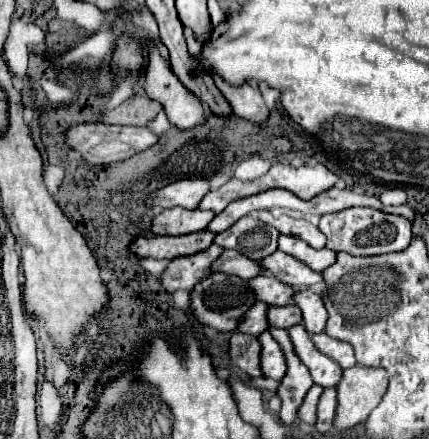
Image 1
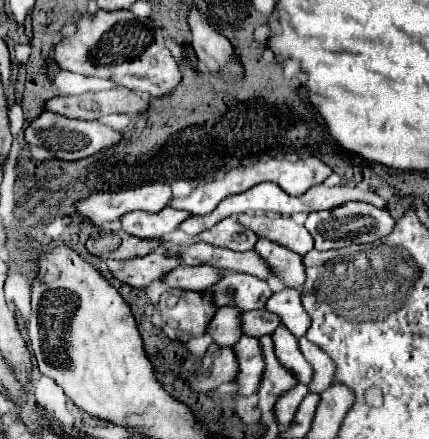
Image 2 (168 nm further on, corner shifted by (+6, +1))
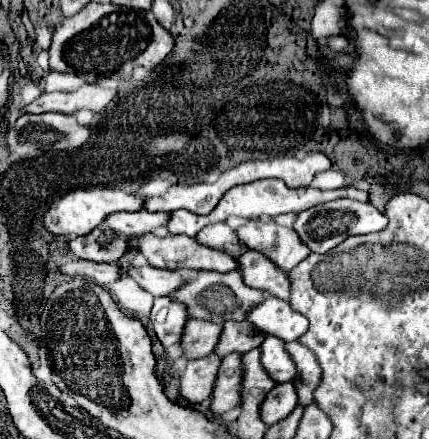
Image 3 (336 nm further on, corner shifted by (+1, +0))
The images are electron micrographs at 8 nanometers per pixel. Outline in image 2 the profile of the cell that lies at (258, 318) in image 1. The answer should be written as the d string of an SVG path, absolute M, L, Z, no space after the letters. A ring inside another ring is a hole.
M232 305L220 307L212 323L208 325L208 335L212 335L212 339L218 345L234 345L242 337L240 315L242 311L238 307L232 307Z

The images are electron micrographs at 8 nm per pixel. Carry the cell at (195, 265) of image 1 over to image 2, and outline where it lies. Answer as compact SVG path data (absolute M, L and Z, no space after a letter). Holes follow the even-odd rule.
M158 247L154 253L150 253L146 257L136 257L132 261L124 261L124 269L116 271L114 277L132 287L146 289L154 281L164 281L164 277L180 263L182 261L178 257L170 257L164 253L162 247Z

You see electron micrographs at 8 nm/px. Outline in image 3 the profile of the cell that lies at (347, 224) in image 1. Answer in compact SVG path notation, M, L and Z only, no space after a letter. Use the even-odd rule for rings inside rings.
M343 198L343 200L333 200L333 202L325 202L325 204L313 206L309 210L303 210L301 214L297 214L293 230L299 234L301 242L311 248L311 252L325 254L331 248L335 248L337 244L341 244L347 236L379 232L385 228L385 224L387 224L385 216L369 202L357 202L357 200Z

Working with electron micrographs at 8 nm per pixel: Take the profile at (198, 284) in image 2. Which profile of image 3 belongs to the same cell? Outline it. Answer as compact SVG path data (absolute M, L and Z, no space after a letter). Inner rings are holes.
M131 266L127 274L153 296L167 296L173 288L177 288L177 284L183 284L183 278L177 272L157 270L153 266Z

